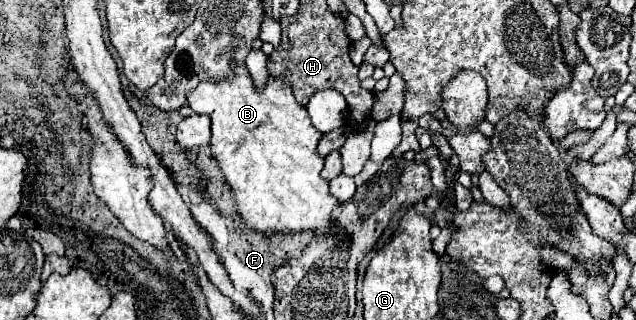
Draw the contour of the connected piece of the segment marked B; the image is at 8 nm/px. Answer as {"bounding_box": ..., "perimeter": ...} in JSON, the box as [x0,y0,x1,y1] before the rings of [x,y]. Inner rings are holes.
{"bounding_box":[186,65,338,235],"perimeter":[[[234,65],[232,71],[232,79],[200,81],[198,87],[186,95],[186,101],[192,111],[204,113],[212,119],[212,157],[218,161],[226,183],[232,187],[236,209],[242,221],[248,229],[254,229],[262,235],[272,235],[274,231],[334,231],[330,215],[338,207],[338,201],[328,193],[328,181],[320,177],[324,159],[316,153],[316,145],[322,133],[312,127],[306,109],[294,99],[292,85],[282,79],[270,77],[264,89],[258,91],[244,65]]]}

